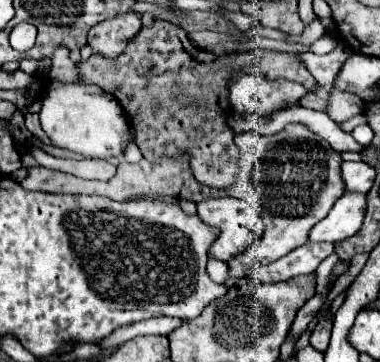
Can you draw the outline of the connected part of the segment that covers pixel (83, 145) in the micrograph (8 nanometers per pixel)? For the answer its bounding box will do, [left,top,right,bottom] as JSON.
[41,83,135,159]

